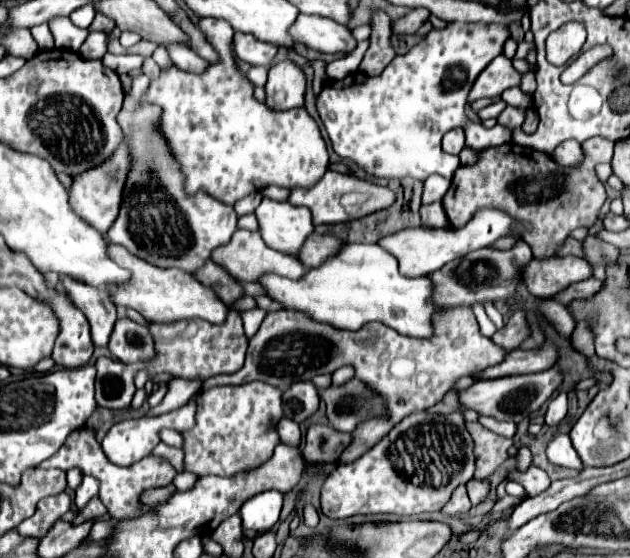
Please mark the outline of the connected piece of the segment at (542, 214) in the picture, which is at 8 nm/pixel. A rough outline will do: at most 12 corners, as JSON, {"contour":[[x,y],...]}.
{"contour":[[587,139],[563,167],[515,143],[477,153],[443,197],[453,227],[497,207],[533,231],[533,257],[601,219],[595,173],[613,145]]}

